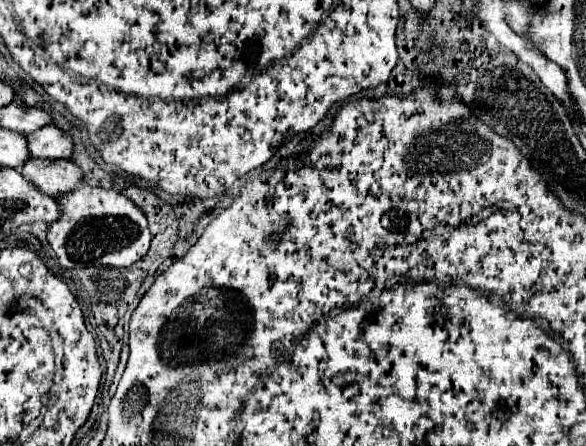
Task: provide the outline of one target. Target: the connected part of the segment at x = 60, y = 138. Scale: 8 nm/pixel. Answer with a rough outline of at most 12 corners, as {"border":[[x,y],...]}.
{"border":[[54,124],[28,134],[30,158],[70,158],[72,138]]}

